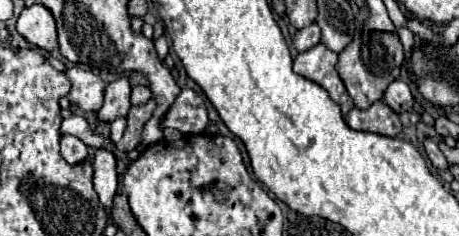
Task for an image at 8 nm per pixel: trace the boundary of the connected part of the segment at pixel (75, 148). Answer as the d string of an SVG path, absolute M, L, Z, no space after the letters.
M63 135L61 137L61 157L69 165L79 165L79 163L83 163L89 157L87 145L81 139L73 137L73 135Z

